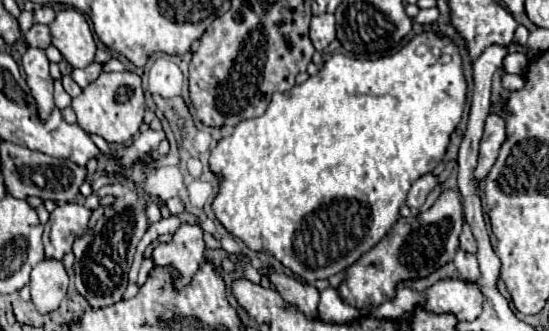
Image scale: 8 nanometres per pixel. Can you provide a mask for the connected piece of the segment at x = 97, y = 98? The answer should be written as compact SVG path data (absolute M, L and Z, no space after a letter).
M103 72L71 102L71 108L77 114L77 124L87 134L103 136L109 144L125 144L139 130L145 114L141 78L135 72Z

